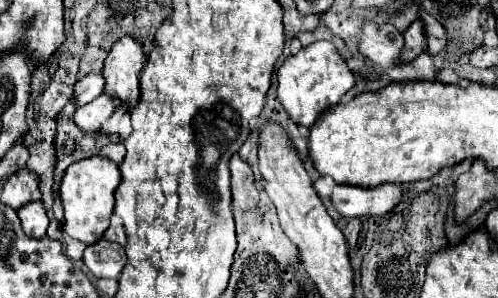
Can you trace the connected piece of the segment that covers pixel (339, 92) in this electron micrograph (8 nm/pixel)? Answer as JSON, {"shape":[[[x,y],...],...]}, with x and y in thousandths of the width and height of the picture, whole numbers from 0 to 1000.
{"shape":[[[637,138],[620,158],[608,158],[596,185],[572,198],[556,238],[556,272],[560,272],[556,326],[560,326],[564,352],[572,359],[572,372],[580,379],[580,393],[596,419],[624,426],[633,413],[633,399],[657,359],[681,346],[697,319],[697,305],[709,299],[713,252],[697,225],[689,191],[677,178],[669,144]]]}

